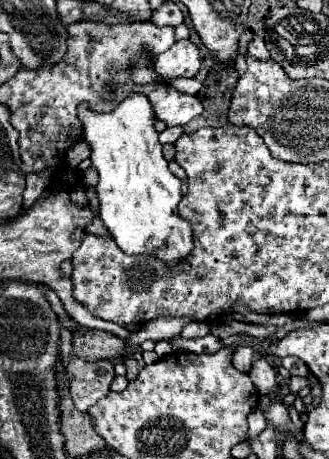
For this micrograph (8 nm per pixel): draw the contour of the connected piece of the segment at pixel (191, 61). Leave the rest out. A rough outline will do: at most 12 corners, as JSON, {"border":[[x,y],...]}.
{"border":[[179,40],[155,58],[165,80],[193,78],[201,68],[199,48]]}

